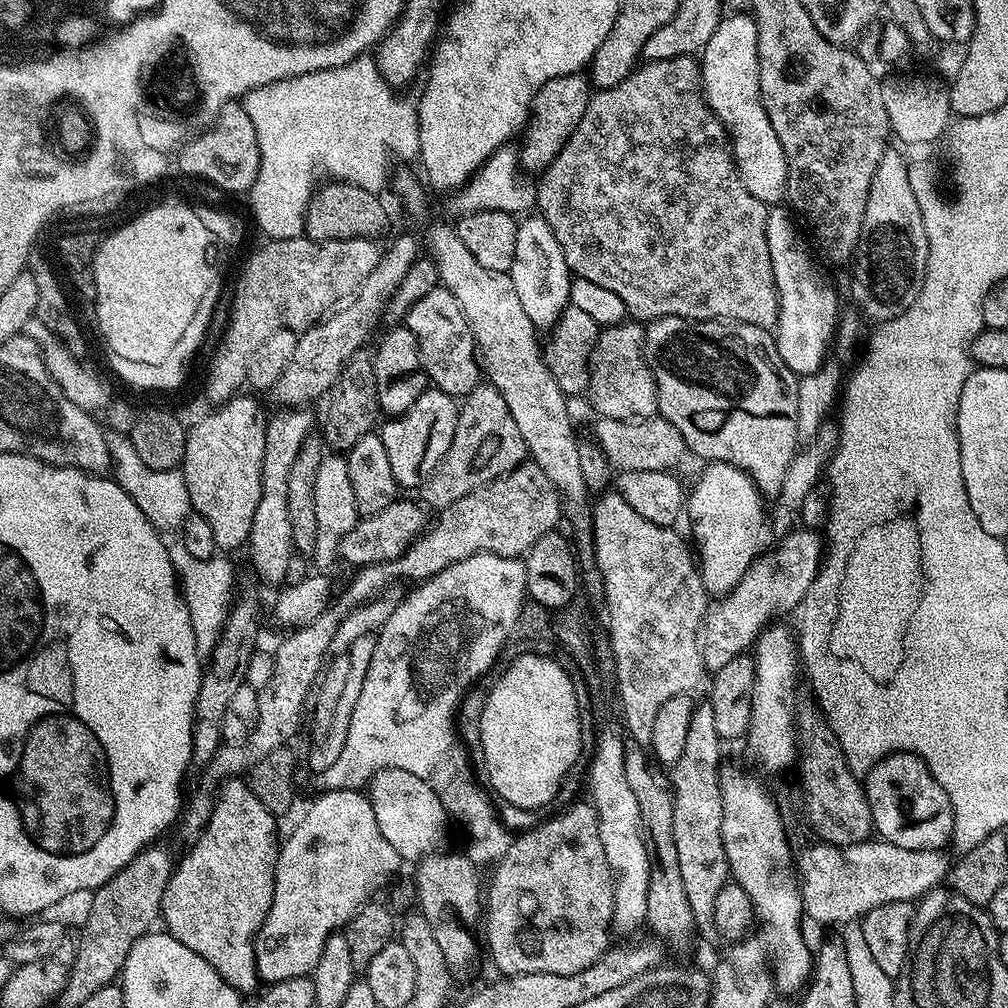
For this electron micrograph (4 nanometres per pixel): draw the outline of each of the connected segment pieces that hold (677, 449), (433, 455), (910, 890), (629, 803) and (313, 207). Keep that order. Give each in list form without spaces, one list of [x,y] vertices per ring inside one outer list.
[[[657,414],[647,420],[615,420],[599,417],[595,421],[596,433],[594,439],[598,447],[606,454],[613,469],[626,470],[669,470],[679,469],[684,456],[688,452],[688,444],[678,434],[678,426],[674,426],[663,416]]]
[[[429,386],[402,415],[388,418],[379,425],[378,434],[382,438],[382,446],[386,446],[386,454],[390,458],[390,470],[394,470],[394,478],[401,489],[419,489],[427,482],[430,474],[442,462],[446,450],[450,450],[450,442],[454,442],[454,426],[458,426],[457,397],[446,394],[438,387]]]
[[[869,838],[860,844],[844,847],[815,843],[801,852],[799,849],[794,868],[798,873],[800,898],[807,919],[817,920],[820,924],[847,925],[859,921],[867,912],[874,910],[874,906],[886,906],[886,902],[903,900],[919,901],[933,888],[941,887],[950,871],[947,851],[938,848],[906,850],[879,838]]]
[[[601,727],[596,737],[592,761],[588,763],[586,777],[586,792],[588,790],[590,803],[596,809],[598,818],[598,834],[602,838],[602,848],[606,850],[606,862],[610,862],[612,885],[614,886],[614,914],[612,928],[620,932],[632,932],[635,928],[644,928],[648,915],[646,914],[646,894],[650,890],[650,866],[652,858],[648,854],[648,841],[644,834],[644,819],[638,810],[638,798],[634,798],[634,790],[630,790],[630,782],[626,778],[626,758],[624,753],[625,737],[612,728]]]
[[[328,182],[325,188],[317,187],[312,199],[308,201],[308,210],[303,213],[302,225],[307,239],[310,240],[357,240],[358,238],[376,238],[388,224],[388,212],[384,209],[381,197],[375,192],[347,182]]]

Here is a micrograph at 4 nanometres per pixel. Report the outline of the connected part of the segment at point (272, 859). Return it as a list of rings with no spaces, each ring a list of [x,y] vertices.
[[[229,778],[219,785],[218,795],[216,797],[216,805],[208,819],[208,825],[199,836],[195,837],[192,849],[189,850],[188,856],[179,857],[178,867],[173,871],[170,882],[164,891],[162,898],[162,924],[169,936],[172,936],[178,942],[182,942],[186,946],[190,946],[190,950],[194,950],[194,954],[198,954],[202,958],[206,958],[206,962],[210,962],[210,966],[214,966],[214,970],[224,980],[229,988],[235,988],[241,994],[247,992],[255,993],[257,991],[258,977],[256,974],[256,932],[262,926],[262,922],[266,918],[266,914],[272,905],[272,895],[274,894],[274,878],[276,877],[276,860],[280,857],[280,844],[276,840],[276,824],[277,817],[270,814],[270,810],[266,810],[266,806],[262,806],[262,802],[258,802],[258,798],[249,790],[247,783],[240,778]]]

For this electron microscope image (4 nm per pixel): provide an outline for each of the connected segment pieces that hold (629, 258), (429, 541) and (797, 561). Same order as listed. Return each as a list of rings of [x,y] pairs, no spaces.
[[[675,56],[641,63],[618,86],[599,89],[586,106],[586,114],[582,114],[574,134],[570,134],[554,162],[539,177],[536,184],[536,208],[550,230],[554,230],[554,238],[558,238],[558,246],[562,246],[566,266],[573,277],[587,278],[597,286],[618,294],[618,298],[626,302],[629,317],[633,321],[651,322],[677,316],[683,320],[723,320],[775,329],[780,313],[780,298],[770,264],[770,246],[766,246],[769,205],[754,198],[754,194],[750,194],[744,185],[744,179],[740,177],[740,170],[732,156],[730,137],[724,129],[724,123],[708,104],[704,86],[700,82],[700,66],[693,57]]]
[[[525,462],[505,476],[478,486],[478,490],[458,498],[458,502],[439,509],[437,516],[440,517],[436,525],[434,520],[431,527],[421,532],[398,559],[385,564],[371,564],[351,573],[352,581],[340,596],[345,609],[359,608],[376,599],[389,586],[400,582],[396,580],[403,576],[416,580],[412,582],[423,582],[479,552],[523,557],[532,549],[534,542],[538,542],[538,538],[553,531],[556,523],[561,522],[561,497],[536,463]]]
[[[797,527],[779,541],[776,552],[761,554],[742,574],[742,582],[732,592],[713,599],[708,605],[700,633],[700,653],[705,669],[716,673],[730,658],[745,655],[755,645],[760,633],[769,627],[771,618],[780,610],[799,609],[826,556],[826,540],[819,531]]]

